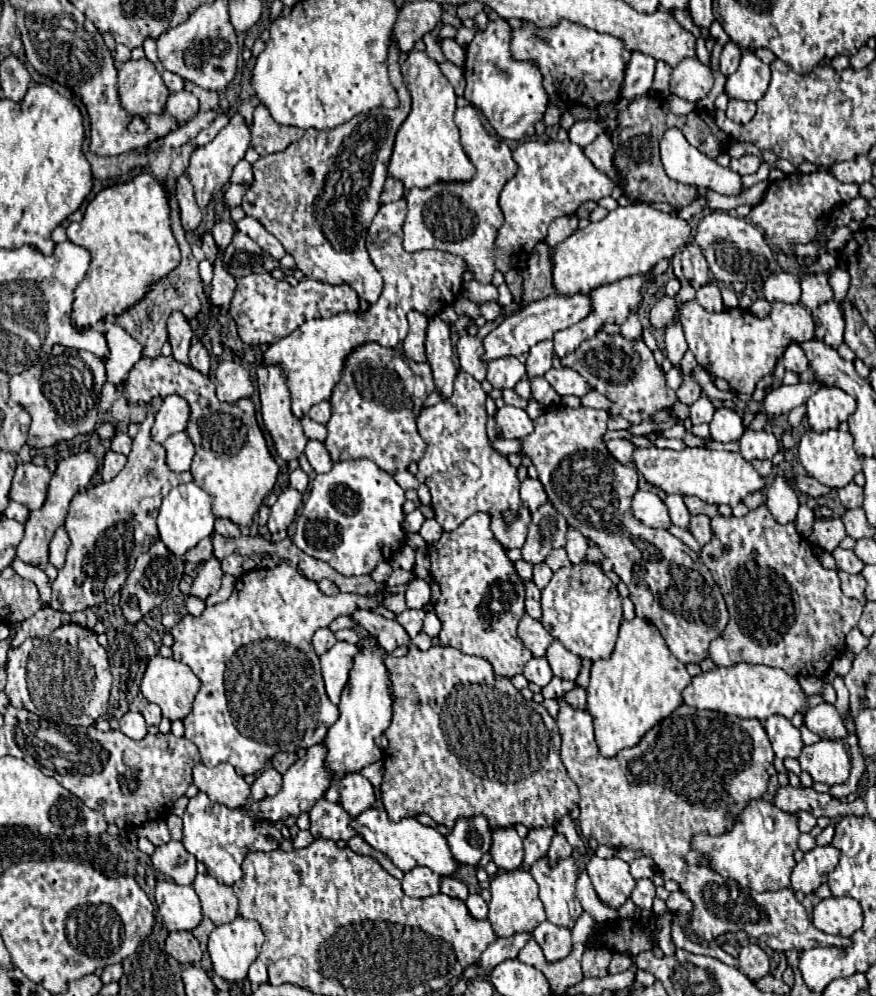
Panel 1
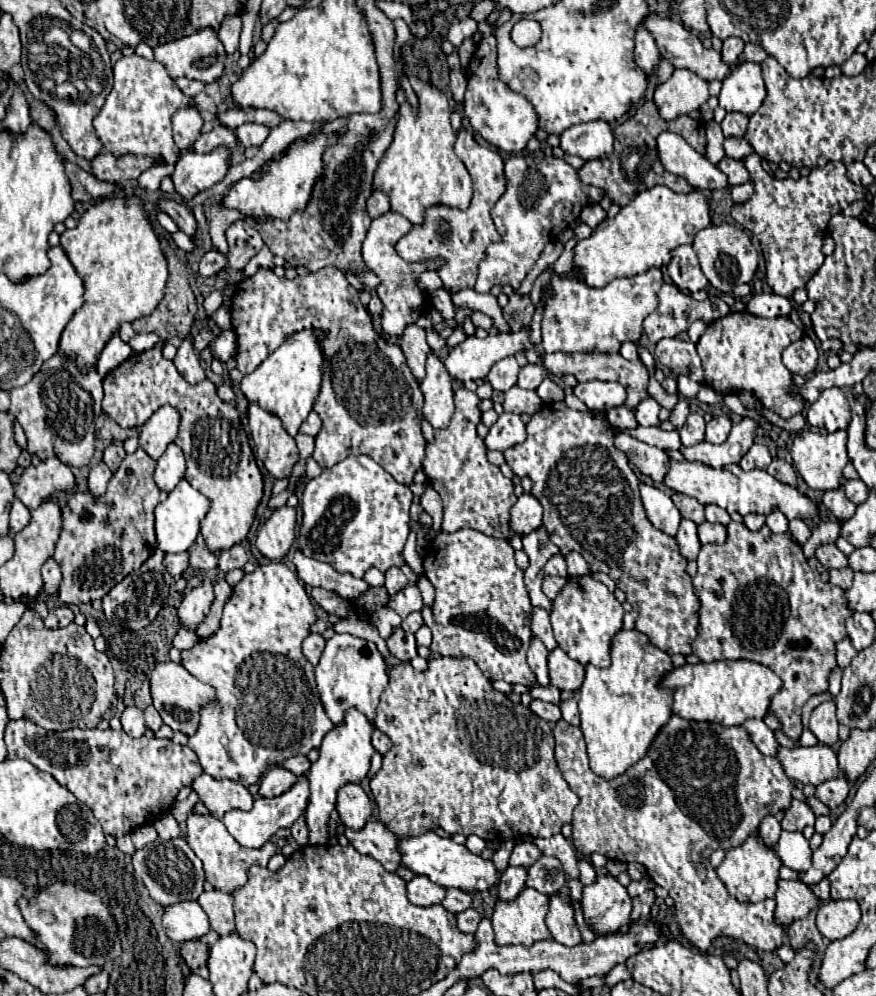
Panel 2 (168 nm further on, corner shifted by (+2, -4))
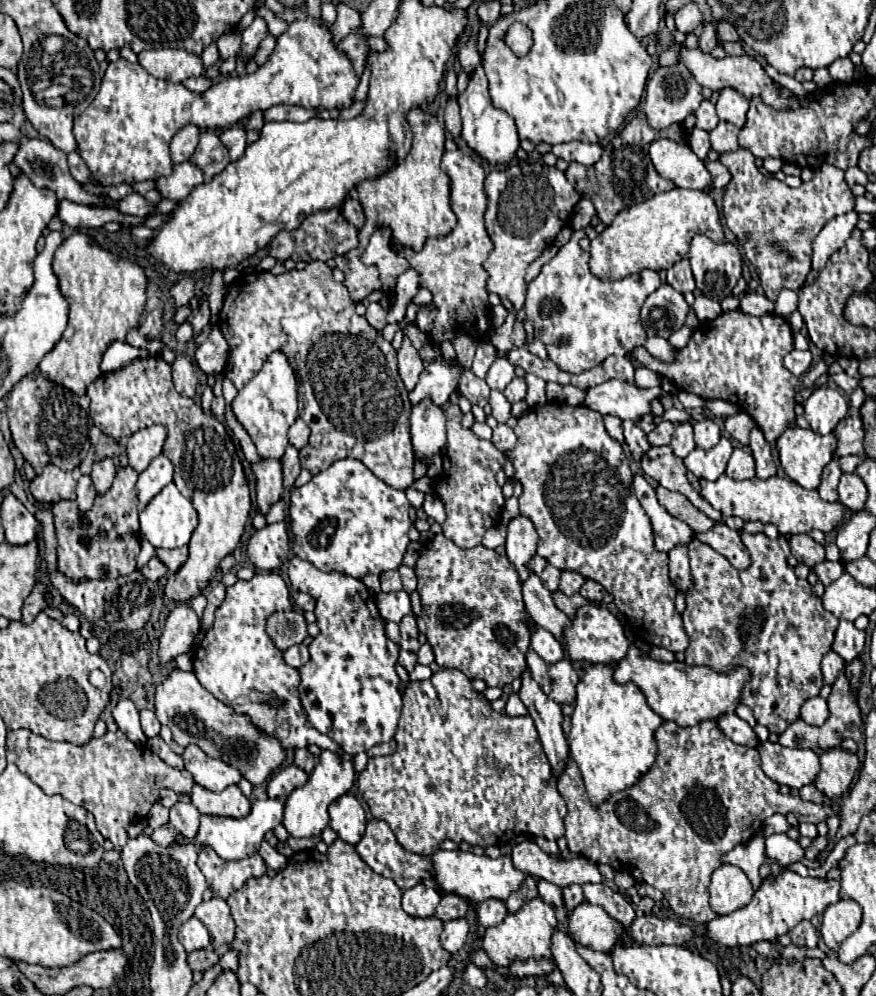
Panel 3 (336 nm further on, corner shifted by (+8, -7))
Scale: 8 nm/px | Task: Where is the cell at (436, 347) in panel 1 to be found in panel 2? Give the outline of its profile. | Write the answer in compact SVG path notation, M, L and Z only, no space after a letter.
M435 352L427 356L427 376L421 390L425 396L423 416L433 428L445 428L453 416L453 380Z

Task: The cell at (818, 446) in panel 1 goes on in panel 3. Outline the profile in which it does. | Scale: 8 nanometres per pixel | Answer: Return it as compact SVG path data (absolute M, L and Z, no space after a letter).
M791 427L777 439L783 471L803 489L817 489L827 459L833 459L835 435L817 435L811 429Z

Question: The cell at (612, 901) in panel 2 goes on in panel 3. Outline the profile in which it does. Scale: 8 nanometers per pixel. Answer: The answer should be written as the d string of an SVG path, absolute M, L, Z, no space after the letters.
M587 901L575 907L569 917L571 939L587 949L601 953L609 953L613 949L615 935L619 935L619 927L621 925L615 923L615 919L611 919L611 915L603 911L603 907L591 905Z

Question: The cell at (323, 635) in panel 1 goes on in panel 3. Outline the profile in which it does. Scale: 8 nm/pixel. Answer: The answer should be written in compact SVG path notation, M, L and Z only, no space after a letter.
M295 645L295 647L289 647L283 651L283 661L295 669L299 669L303 663L307 663L307 659L309 659L309 651L305 645Z

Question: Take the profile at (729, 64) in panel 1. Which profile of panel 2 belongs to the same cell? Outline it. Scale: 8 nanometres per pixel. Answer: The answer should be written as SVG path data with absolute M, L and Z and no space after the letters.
M725 38L723 40L723 48L721 48L721 56L723 56L723 62L725 64L737 64L739 58L741 58L741 52L743 52L743 46L745 42L741 38Z

